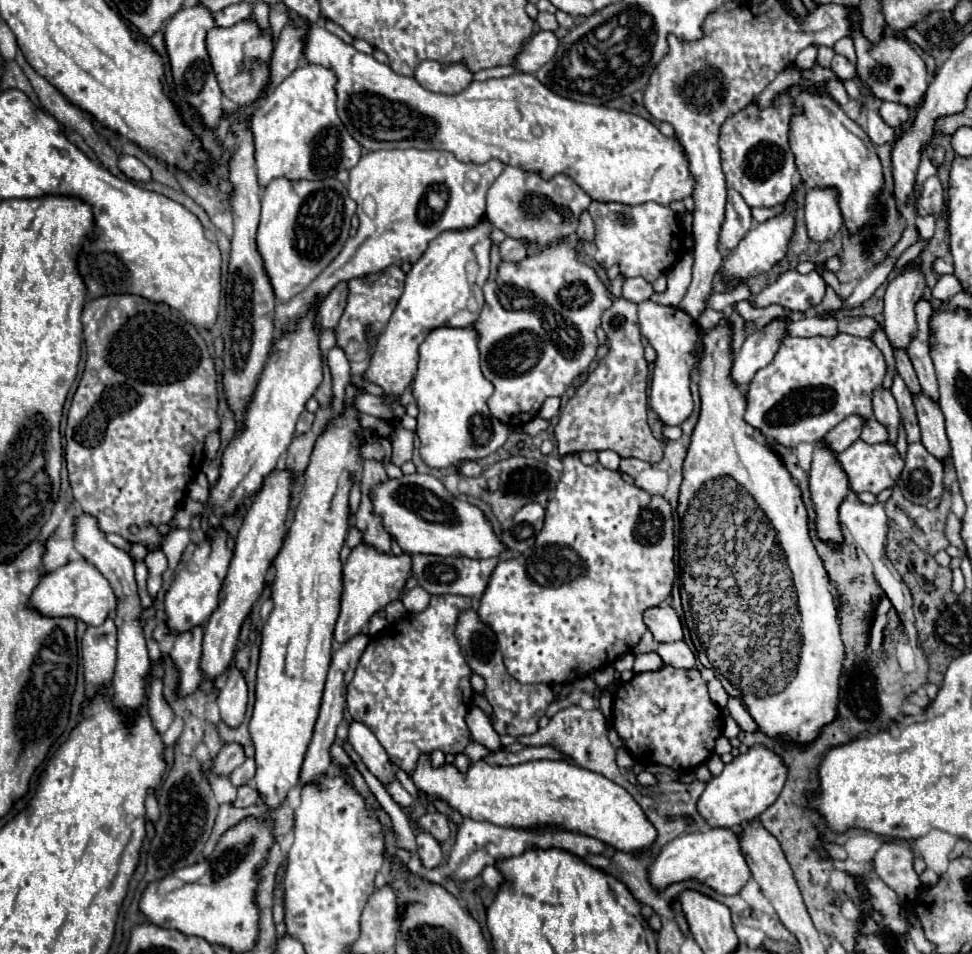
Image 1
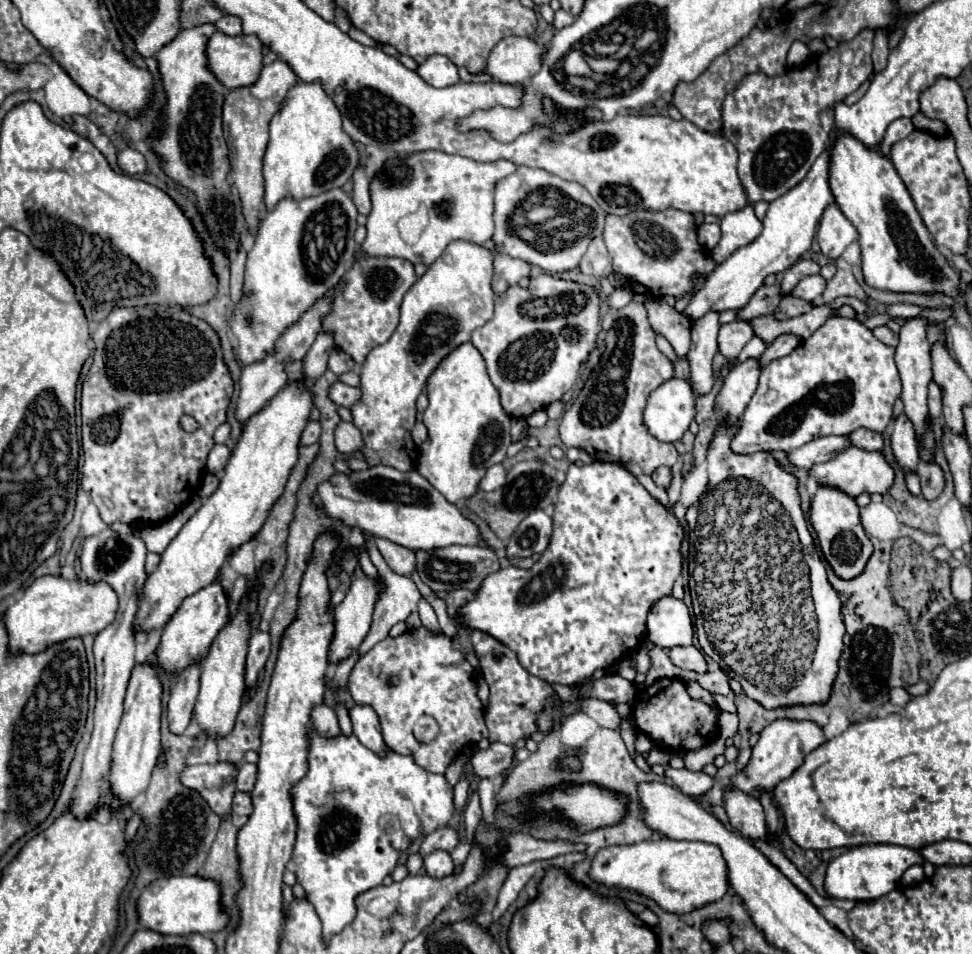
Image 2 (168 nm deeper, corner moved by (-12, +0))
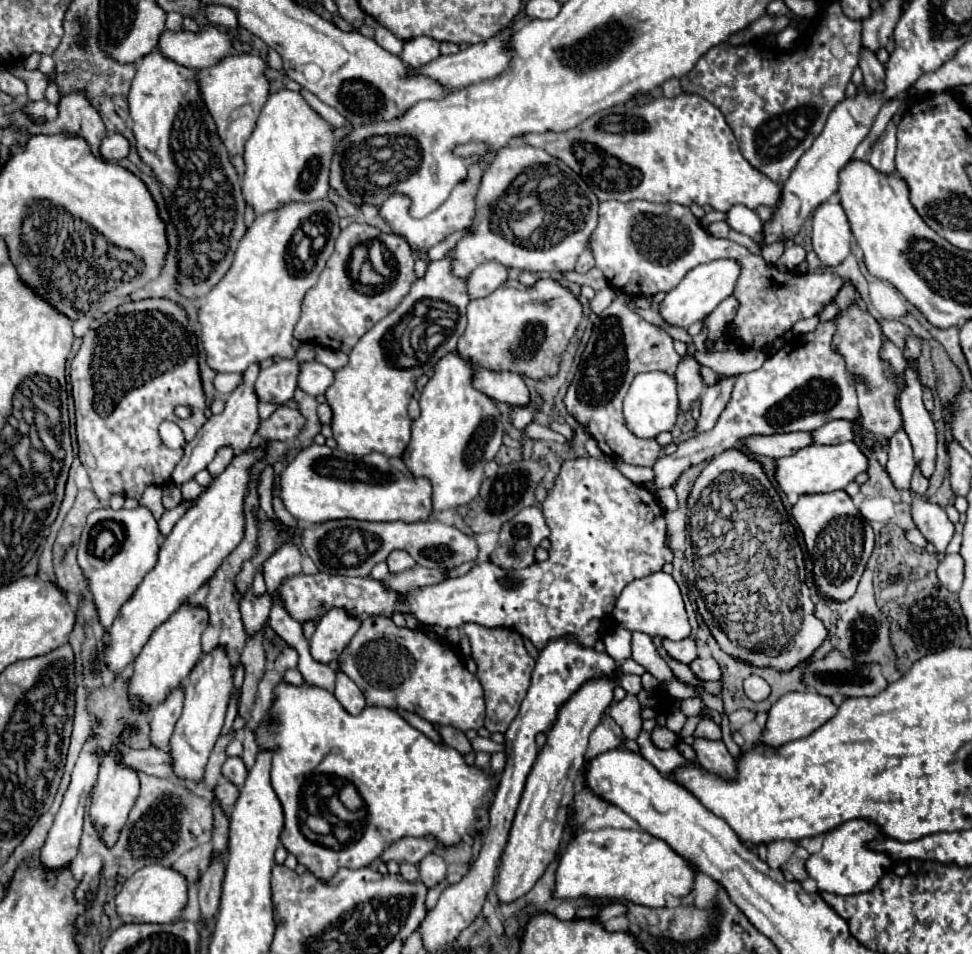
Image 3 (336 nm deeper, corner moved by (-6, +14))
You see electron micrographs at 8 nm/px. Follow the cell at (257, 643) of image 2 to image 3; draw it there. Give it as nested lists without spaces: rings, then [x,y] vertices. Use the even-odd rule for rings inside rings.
[[[252,590],[244,594],[244,598],[240,600],[240,612],[248,634],[258,632],[266,624],[270,608],[272,608],[272,598],[268,592],[262,596],[256,596]]]

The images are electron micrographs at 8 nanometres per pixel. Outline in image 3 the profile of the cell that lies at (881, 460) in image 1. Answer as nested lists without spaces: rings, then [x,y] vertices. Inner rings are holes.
[[[844,442],[834,446],[810,444],[798,450],[794,456],[778,458],[774,478],[778,482],[778,488],[786,496],[790,494],[802,496],[802,494],[822,494],[822,492],[844,490],[846,484],[850,484],[860,472],[866,472],[866,456],[860,452],[860,448],[854,442]]]

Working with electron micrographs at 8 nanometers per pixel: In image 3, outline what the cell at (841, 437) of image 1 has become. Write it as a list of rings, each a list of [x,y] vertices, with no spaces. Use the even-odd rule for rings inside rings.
[[[794,432],[794,434],[772,434],[772,436],[744,438],[742,448],[754,456],[782,458],[782,456],[796,454],[800,448],[810,446],[810,442],[812,442],[810,432]]]

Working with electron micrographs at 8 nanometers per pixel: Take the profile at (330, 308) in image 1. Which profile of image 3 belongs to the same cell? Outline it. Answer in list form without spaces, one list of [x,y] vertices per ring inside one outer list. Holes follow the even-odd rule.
[[[300,344],[296,358],[280,360],[276,364],[264,366],[258,374],[254,390],[262,402],[286,404],[292,400],[296,390],[296,378],[302,360],[314,360],[314,350],[308,344]]]

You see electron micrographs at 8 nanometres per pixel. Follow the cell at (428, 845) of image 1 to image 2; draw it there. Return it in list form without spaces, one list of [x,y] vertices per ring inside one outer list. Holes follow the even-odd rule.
[[[436,850],[436,852],[430,852],[426,858],[424,858],[424,866],[428,870],[428,876],[434,876],[434,878],[440,878],[440,876],[446,876],[454,870],[454,860],[448,852],[444,850]]]

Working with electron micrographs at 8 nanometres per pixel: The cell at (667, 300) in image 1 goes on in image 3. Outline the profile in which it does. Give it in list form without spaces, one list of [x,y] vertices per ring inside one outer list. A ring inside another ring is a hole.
[[[738,204],[728,212],[728,220],[730,228],[734,228],[740,234],[750,236],[758,246],[764,244],[764,222],[758,218],[756,212],[752,212],[750,208]]]

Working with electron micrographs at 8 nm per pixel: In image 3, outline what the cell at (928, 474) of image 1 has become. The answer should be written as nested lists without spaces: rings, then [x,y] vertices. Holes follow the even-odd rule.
[[[916,468],[914,470],[914,476],[912,476],[912,484],[910,484],[910,490],[914,492],[914,494],[920,494],[920,496],[924,496],[924,492],[928,490],[928,480],[920,474],[920,470]]]

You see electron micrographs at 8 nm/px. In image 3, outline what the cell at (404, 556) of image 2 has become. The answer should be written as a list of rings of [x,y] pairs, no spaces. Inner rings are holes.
[[[402,550],[392,552],[392,554],[388,556],[386,564],[388,564],[390,572],[404,572],[404,570],[410,570],[410,568],[416,566],[416,562],[410,558],[410,554],[406,554],[406,552],[402,552]]]

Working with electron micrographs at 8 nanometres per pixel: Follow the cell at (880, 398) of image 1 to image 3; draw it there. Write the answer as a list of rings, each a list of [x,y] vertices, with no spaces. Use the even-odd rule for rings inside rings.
[[[900,430],[888,446],[888,464],[886,464],[886,472],[890,474],[892,484],[904,492],[910,488],[910,478],[912,472],[916,468],[914,456],[912,456],[912,444],[906,436],[904,430]]]

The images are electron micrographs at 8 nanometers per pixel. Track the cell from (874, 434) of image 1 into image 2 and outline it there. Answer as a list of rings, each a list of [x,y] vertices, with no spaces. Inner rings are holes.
[[[858,428],[850,434],[850,442],[864,450],[882,450],[884,448],[884,436],[878,432],[872,432],[868,428]]]

